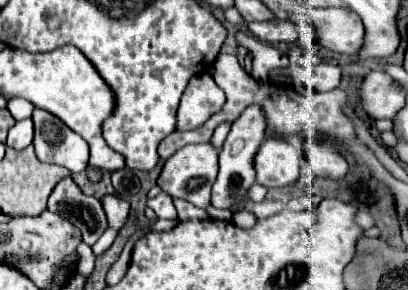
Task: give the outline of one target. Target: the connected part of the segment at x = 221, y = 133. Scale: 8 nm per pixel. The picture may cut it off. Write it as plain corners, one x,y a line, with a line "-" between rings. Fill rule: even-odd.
231,122
219,124
217,130
215,130
215,134
213,134
213,138
211,138
211,142
213,142
217,148
221,148
223,142
225,142
225,138
227,138
227,134
229,134
229,130
231,130

